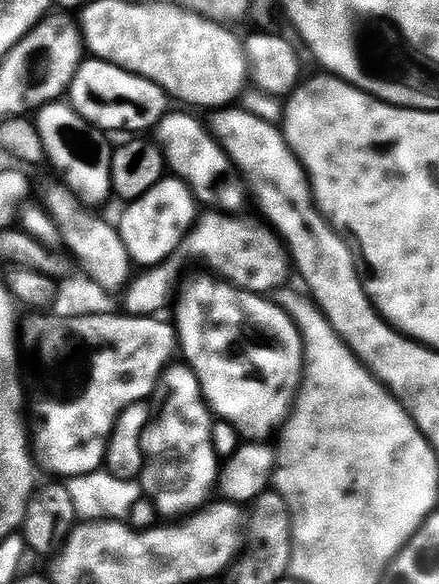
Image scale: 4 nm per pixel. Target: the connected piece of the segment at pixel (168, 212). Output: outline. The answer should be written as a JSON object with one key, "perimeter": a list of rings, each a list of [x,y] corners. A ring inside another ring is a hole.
{"perimeter":[[[164,178],[148,194],[138,200],[131,200],[125,205],[122,221],[117,221],[116,227],[124,246],[128,250],[131,261],[143,269],[152,268],[155,264],[164,262],[181,246],[195,225],[200,215],[199,205],[193,192],[183,180]]]}

